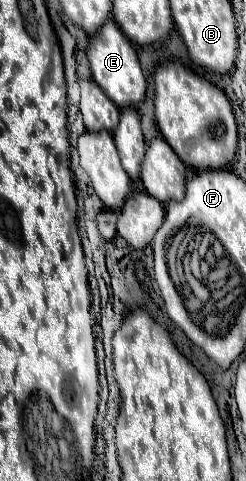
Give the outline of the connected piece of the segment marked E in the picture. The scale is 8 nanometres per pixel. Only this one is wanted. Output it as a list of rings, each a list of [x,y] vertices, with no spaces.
[[[108,20],[98,36],[90,38],[88,44],[88,62],[92,68],[92,80],[104,90],[104,94],[118,106],[118,108],[138,108],[138,104],[146,98],[146,78],[142,74],[136,50],[126,36],[122,36],[122,30],[114,20]]]

